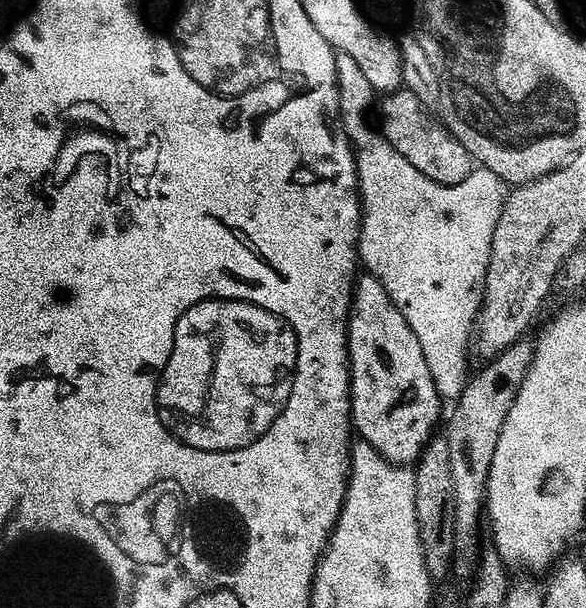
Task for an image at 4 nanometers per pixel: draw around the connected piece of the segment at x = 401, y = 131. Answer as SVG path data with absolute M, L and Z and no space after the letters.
M399 87L393 93L387 93L382 101L382 136L416 167L416 171L428 175L436 183L451 185L460 183L460 179L468 179L468 175L476 168L474 156L446 129L441 120L412 91Z

